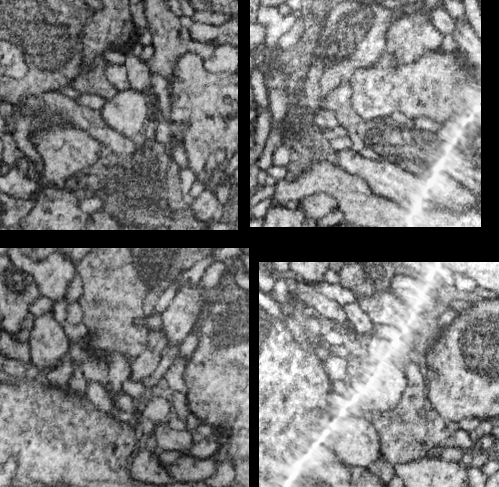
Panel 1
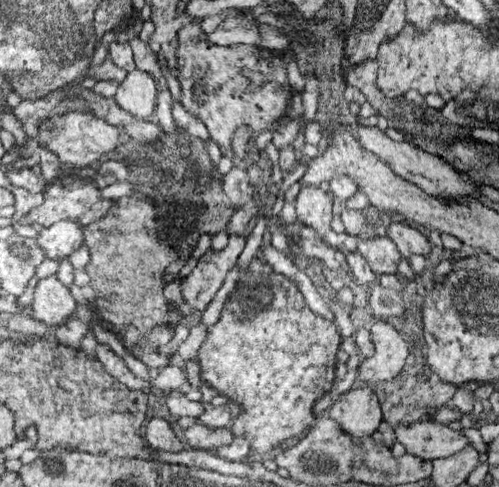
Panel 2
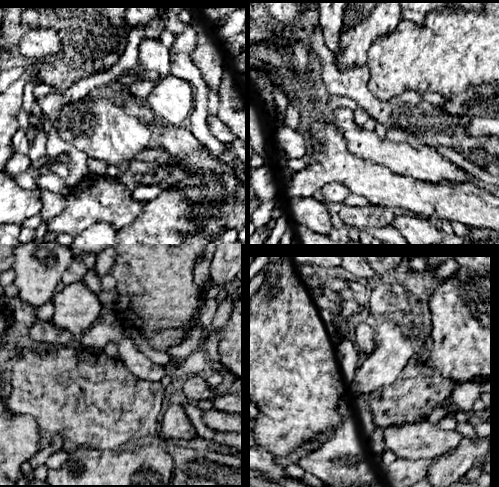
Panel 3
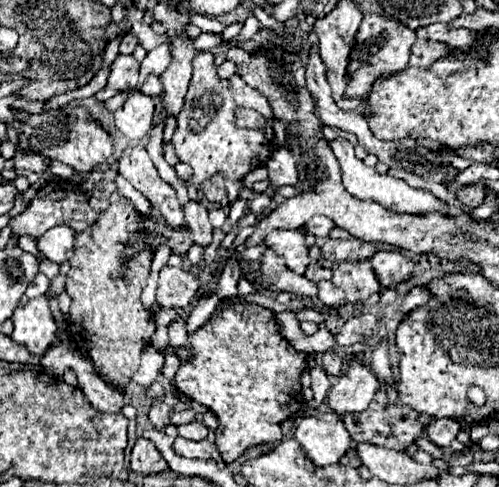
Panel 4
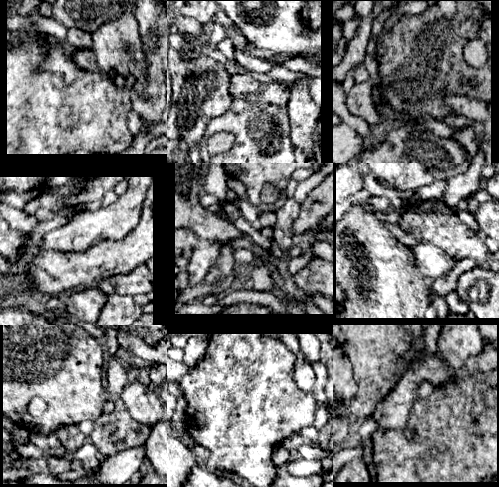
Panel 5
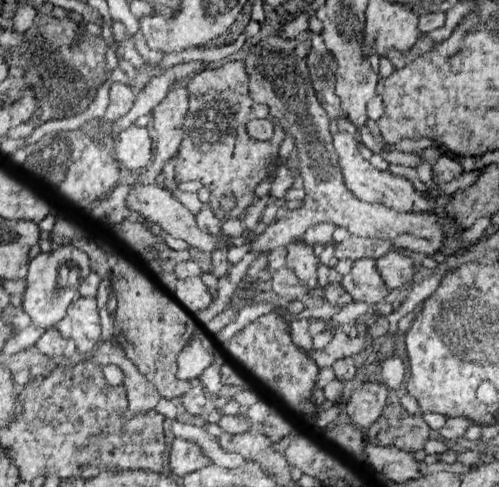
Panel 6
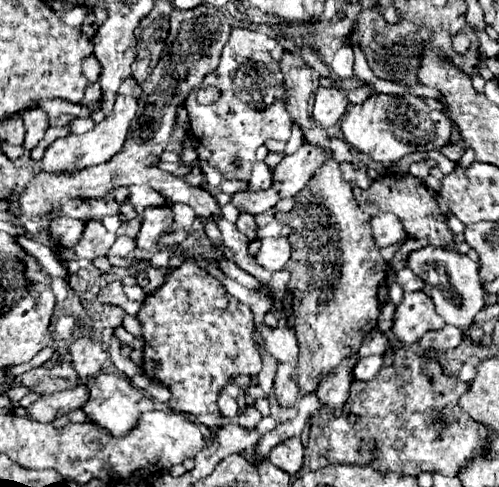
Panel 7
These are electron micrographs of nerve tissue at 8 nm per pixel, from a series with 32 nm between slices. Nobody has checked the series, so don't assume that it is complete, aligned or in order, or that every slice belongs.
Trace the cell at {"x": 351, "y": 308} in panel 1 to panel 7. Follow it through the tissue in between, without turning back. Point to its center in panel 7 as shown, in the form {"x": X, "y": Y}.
{"x": 123, "y": 246}

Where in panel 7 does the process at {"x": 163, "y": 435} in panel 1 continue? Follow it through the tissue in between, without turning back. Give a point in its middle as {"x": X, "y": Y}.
{"x": 284, "y": 390}

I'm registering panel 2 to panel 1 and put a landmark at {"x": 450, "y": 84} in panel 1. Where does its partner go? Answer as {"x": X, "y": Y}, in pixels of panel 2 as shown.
{"x": 457, "y": 58}

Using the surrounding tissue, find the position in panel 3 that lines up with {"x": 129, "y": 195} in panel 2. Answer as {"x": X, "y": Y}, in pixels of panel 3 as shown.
{"x": 156, "y": 200}

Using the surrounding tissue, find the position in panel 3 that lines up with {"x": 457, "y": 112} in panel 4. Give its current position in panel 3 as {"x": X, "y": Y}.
{"x": 453, "y": 61}

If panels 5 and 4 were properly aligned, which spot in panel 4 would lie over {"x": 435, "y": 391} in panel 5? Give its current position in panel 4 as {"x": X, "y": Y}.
{"x": 61, "y": 379}

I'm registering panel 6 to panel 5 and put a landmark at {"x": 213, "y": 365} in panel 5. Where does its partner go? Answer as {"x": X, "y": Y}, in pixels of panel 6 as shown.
{"x": 284, "y": 356}

